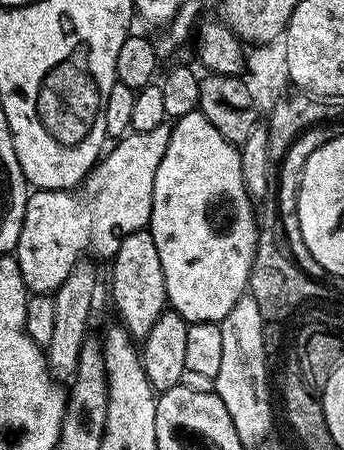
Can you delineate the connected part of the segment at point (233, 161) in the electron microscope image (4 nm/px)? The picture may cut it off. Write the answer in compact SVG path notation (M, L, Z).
M194 109L177 119L170 131L170 143L160 160L160 168L156 168L156 184L154 185L154 199L152 200L152 212L150 213L148 229L156 240L156 252L160 252L160 264L168 287L169 305L177 310L188 324L196 322L221 324L228 316L228 312L232 312L235 304L247 293L252 260L260 235L260 228L254 223L254 210L250 205L252 205L252 199L244 184L244 176L240 168L239 147L233 146L228 140L224 140L224 136L220 136L220 132L216 132L216 128L212 128L212 124L208 124L208 120L199 109Z

